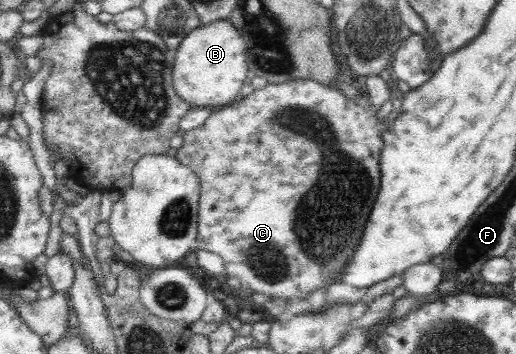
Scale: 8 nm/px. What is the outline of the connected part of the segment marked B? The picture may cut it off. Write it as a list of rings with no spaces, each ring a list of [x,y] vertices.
[[[227,20],[203,24],[189,32],[179,46],[173,70],[173,85],[177,93],[192,107],[219,107],[227,105],[239,93],[247,79],[244,38]]]

